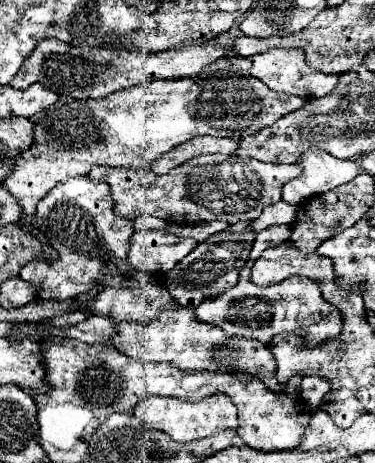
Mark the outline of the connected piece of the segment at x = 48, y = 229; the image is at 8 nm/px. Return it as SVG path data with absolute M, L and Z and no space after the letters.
M88 175L62 181L38 203L34 223L58 253L56 261L34 259L20 271L24 281L42 289L42 299L72 299L88 291L92 283L102 283L104 287L140 287L150 281L148 275L128 265L126 257L134 233L132 221L114 215L110 187L106 183L92 181Z

